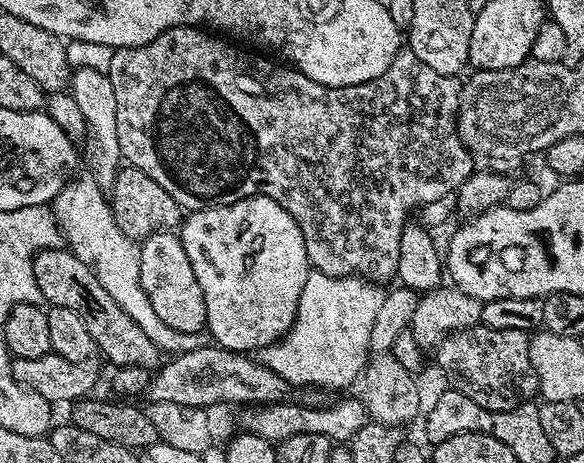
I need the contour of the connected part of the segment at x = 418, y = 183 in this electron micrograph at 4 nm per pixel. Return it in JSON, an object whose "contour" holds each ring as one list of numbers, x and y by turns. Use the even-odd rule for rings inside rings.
{"contour":[[180,25,179,27,171,27,167,31,163,31,163,35,151,39,151,43,147,43,146,45,140,45,134,49,113,50,111,67,107,76,111,87,115,87,115,131,119,131,121,156,132,168,151,175,151,179,155,179,155,183,159,183,159,187,163,187,163,191,167,191,167,195,171,195,171,199,175,199,175,203,179,203,182,210,185,211,210,209,216,205,230,205,248,197,275,199,275,203,279,203,279,207,283,207,283,211,287,211,287,215,291,215,291,219,295,219,295,223,299,223,299,231,303,231,303,243,307,247,310,266,316,272,326,273,332,277,358,276,364,277,366,281,374,283,386,283,385,281,389,280,392,282,396,278,397,268,399,267,399,239,403,235,403,227,410,220,409,212,413,208,416,210,418,207,424,206,427,201,438,201,444,197,456,194,463,182,468,177,472,177,475,172,475,166,473,166,475,158,469,152,468,147,461,141,461,136,457,133,457,112,459,111,459,95,461,94,462,82,456,76,439,75,439,71,427,67,427,63,423,63,423,59,419,59,419,55,415,55,412,49,408,47,402,48,401,52,395,55,395,59,391,59,391,67,387,67,387,71,383,71,383,75,379,75,379,79,371,79,367,83,355,83,351,87,327,87,323,83,315,83,315,79,307,79,307,75,303,75,298,69,294,69,288,64,278,63,268,56,258,55,253,51,246,51,244,48,238,47,228,40,218,39,212,32,206,31,204,28,196,25]]}

